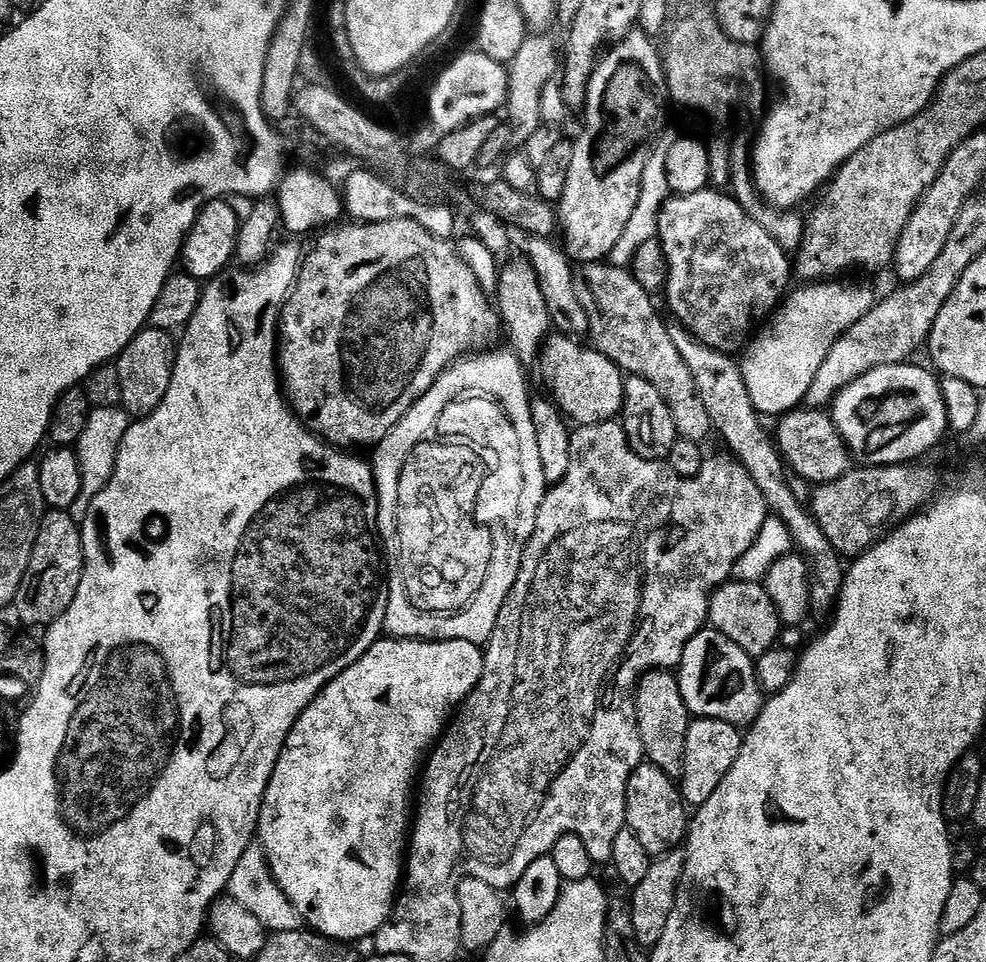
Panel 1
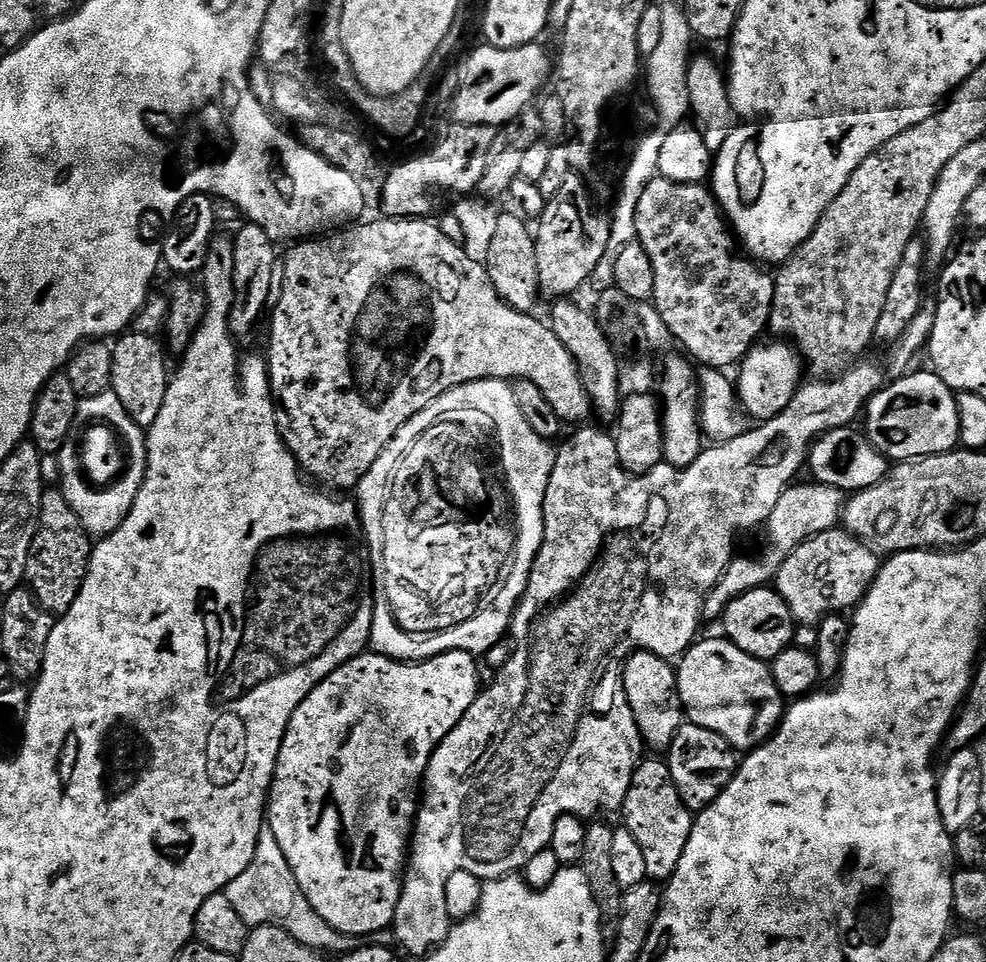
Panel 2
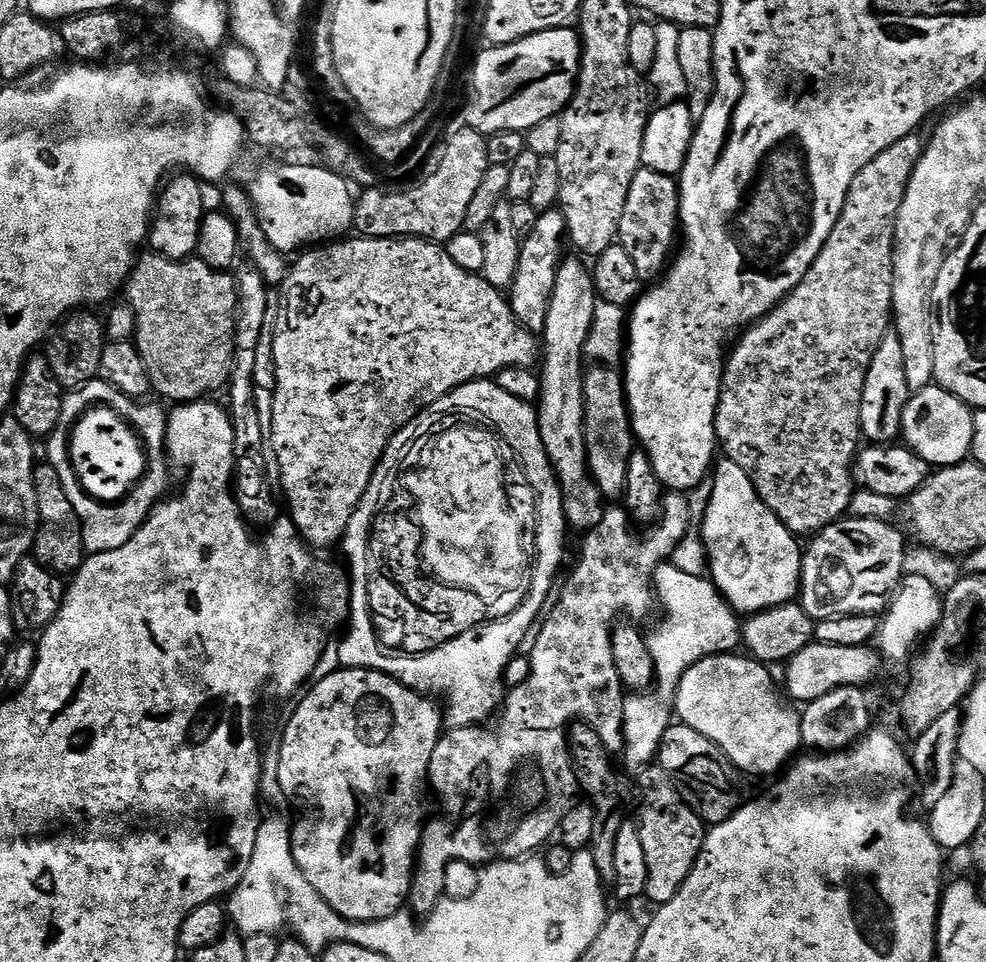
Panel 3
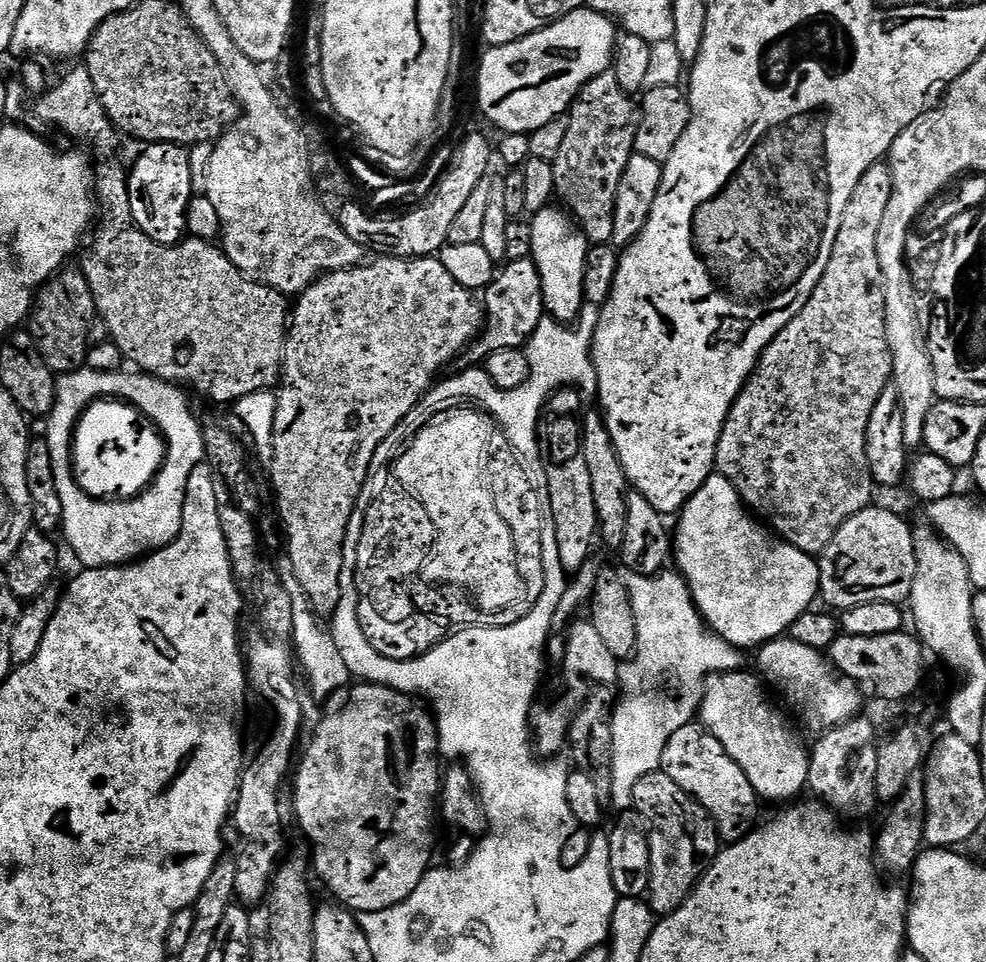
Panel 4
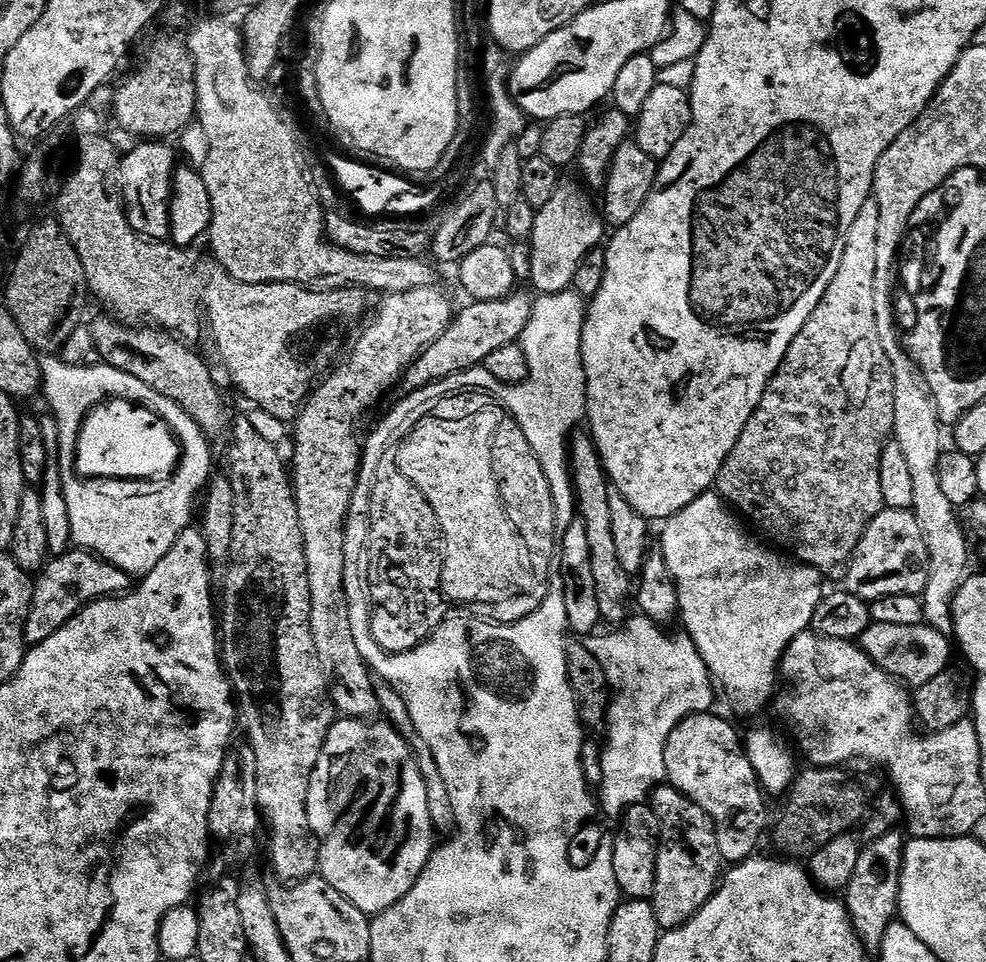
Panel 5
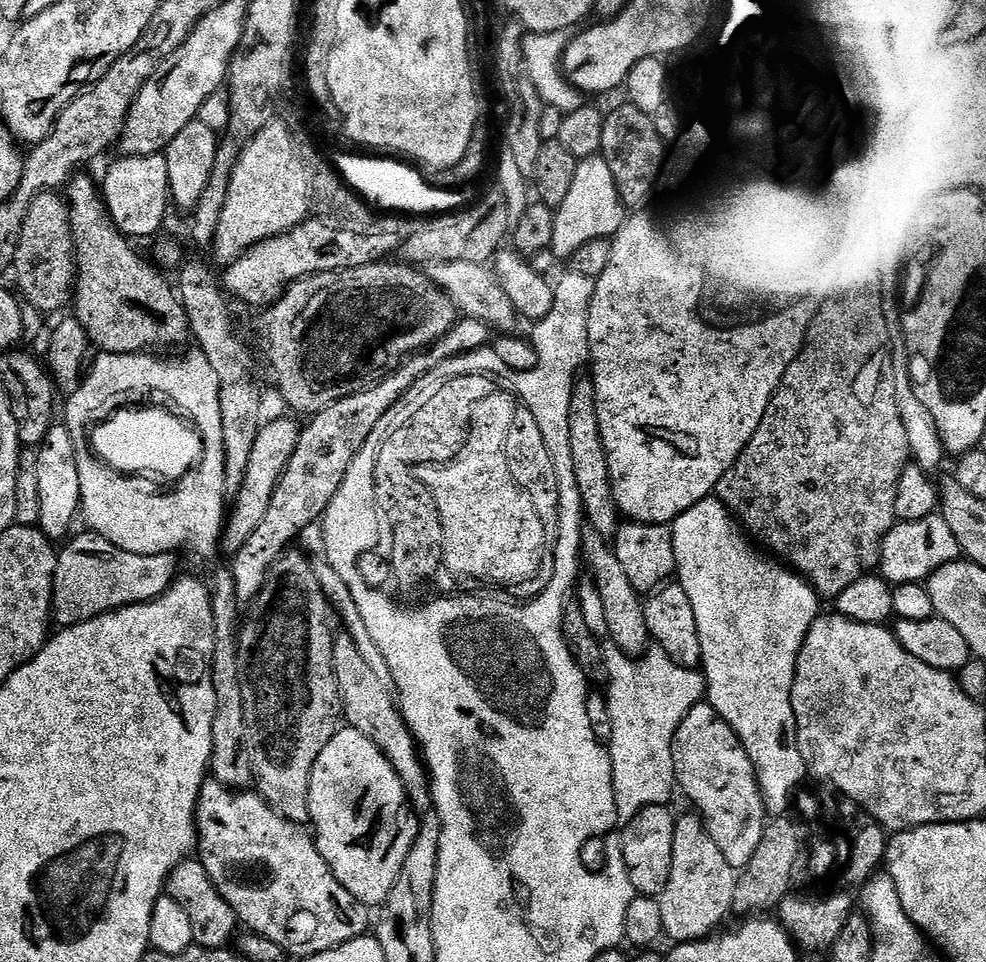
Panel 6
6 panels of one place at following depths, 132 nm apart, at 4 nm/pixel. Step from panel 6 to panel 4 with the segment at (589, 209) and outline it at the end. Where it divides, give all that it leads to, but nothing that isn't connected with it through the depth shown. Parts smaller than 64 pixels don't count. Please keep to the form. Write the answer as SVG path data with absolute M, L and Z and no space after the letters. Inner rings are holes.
M549 206L531 217L532 252L530 259L538 266L538 274L542 278L545 313L559 320L561 324L571 325L580 319L580 312L586 303L583 280L590 245L580 225L567 211L557 208Z

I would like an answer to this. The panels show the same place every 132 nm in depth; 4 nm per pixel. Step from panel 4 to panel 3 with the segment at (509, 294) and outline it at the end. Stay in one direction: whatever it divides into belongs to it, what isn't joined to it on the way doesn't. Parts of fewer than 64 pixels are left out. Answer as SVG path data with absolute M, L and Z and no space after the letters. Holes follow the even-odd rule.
M553 210L539 213L534 230L529 237L522 240L518 274L510 289L510 303L517 320L533 334L543 333L546 326L546 314L550 310L550 298L554 294L556 272L562 263L560 239L563 241L565 236L564 215L559 210Z

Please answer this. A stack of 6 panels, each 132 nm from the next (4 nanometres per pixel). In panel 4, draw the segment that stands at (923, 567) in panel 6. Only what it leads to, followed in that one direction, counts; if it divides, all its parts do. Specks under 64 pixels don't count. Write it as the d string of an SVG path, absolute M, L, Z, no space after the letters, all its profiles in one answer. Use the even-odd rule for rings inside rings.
M869 506L854 514L834 534L834 538L824 548L819 557L820 596L827 607L832 610L843 610L862 606L862 602L890 602L900 604L912 595L914 574L916 573L916 555L914 554L913 525L908 525L896 512L888 508Z

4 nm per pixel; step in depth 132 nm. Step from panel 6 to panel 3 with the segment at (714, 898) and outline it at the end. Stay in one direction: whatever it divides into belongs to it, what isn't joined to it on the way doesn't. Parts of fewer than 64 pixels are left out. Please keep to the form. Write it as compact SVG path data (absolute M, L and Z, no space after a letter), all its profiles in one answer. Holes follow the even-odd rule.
M649 767L637 776L640 776L636 780L640 787L638 827L642 834L642 850L646 850L644 896L652 899L653 905L659 906L670 902L670 898L682 890L690 870L696 865L696 859L704 850L706 824L700 819L695 807L680 797L681 789L659 767Z

